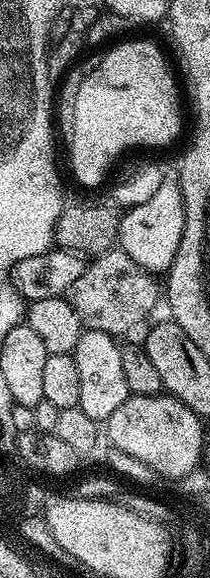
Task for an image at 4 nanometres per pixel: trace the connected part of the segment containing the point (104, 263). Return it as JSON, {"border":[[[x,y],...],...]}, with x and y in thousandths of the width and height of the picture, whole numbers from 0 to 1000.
{"border":[[[567,427],[467,439],[405,464],[395,476],[343,490],[319,514],[357,531],[390,564],[405,569],[490,573],[500,578],[571,581],[652,564],[738,531],[757,517],[757,500],[733,478],[662,464],[633,448]]]}

